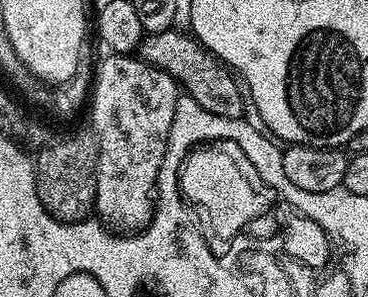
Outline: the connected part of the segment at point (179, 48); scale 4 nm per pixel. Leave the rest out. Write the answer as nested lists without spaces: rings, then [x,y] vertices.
[[[171,29],[164,33],[152,33],[151,35],[143,34],[137,54],[146,62],[151,63],[153,67],[169,73],[175,81],[181,84],[185,94],[194,98],[196,105],[200,105],[200,109],[208,109],[208,113],[216,113],[216,117],[243,118],[244,91],[235,72],[231,71],[221,59],[210,54],[197,39],[191,37],[185,30],[184,32],[178,30]]]

